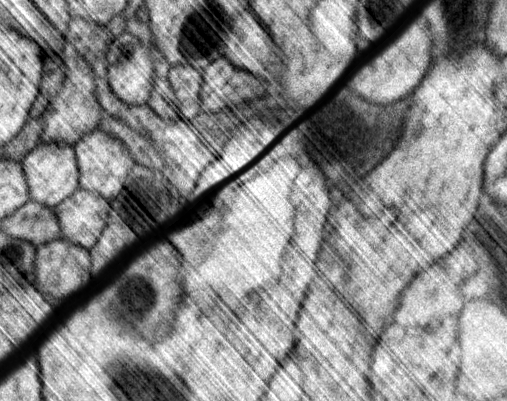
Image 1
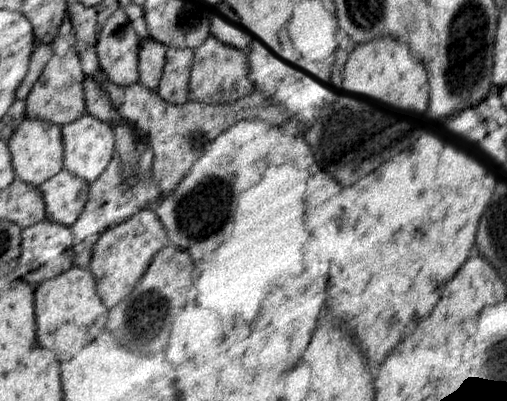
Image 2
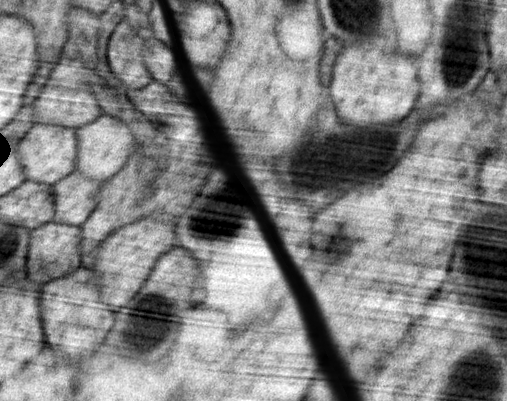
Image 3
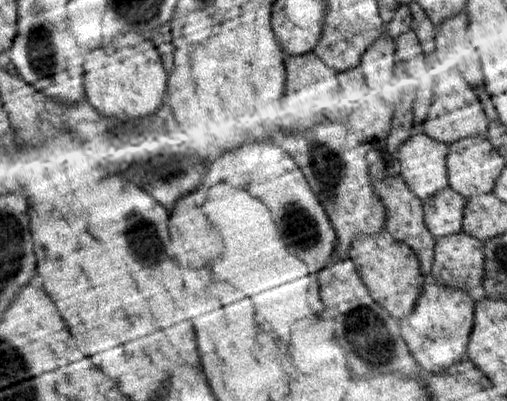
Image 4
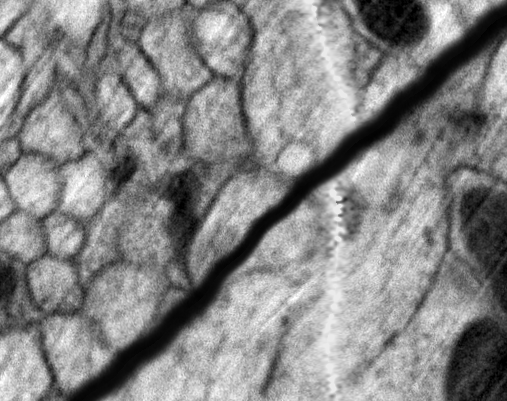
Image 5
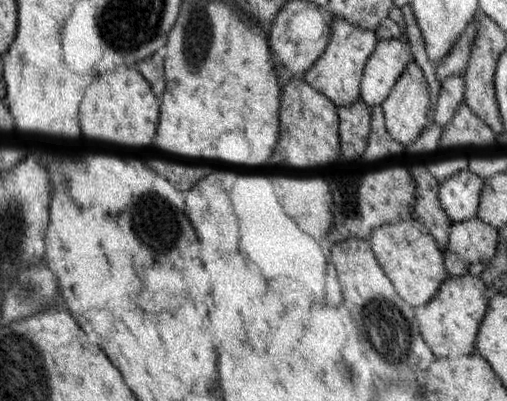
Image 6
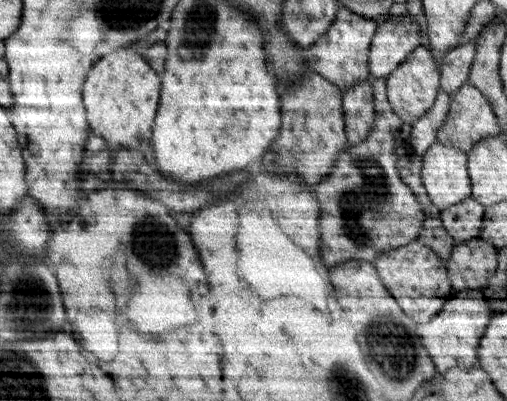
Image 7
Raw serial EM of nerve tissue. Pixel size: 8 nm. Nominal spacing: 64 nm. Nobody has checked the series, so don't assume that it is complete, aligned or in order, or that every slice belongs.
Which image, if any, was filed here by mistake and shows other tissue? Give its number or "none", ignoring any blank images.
none

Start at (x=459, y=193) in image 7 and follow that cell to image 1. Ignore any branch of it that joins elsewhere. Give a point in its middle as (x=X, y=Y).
(x=106, y=164)

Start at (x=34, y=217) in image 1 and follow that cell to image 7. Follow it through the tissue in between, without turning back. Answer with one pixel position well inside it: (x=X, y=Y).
(x=501, y=226)

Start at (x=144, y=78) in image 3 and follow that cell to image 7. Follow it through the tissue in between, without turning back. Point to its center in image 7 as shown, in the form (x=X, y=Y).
(x=410, y=90)

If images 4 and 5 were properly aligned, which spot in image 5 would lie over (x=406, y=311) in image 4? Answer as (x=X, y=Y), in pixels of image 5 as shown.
(x=116, y=341)

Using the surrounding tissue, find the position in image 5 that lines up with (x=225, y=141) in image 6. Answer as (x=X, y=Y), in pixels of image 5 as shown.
(x=302, y=153)

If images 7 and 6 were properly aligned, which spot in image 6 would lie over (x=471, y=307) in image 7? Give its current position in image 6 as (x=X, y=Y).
(x=472, y=294)

